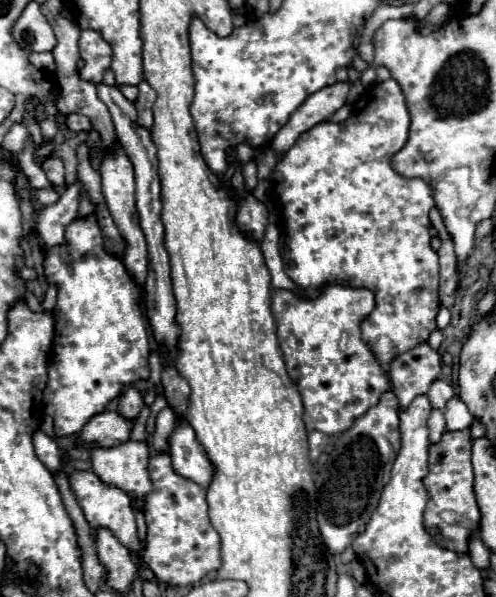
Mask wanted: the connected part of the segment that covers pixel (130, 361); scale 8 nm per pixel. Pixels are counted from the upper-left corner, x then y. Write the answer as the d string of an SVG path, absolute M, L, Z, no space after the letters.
M88 215L88 217L76 217L68 227L66 227L66 233L64 233L64 243L60 245L54 245L54 247L46 247L44 249L46 255L44 255L44 273L46 273L46 281L48 285L56 285L58 289L58 299L56 299L56 307L52 311L52 315L56 317L54 319L54 341L52 341L52 355L48 357L48 387L46 387L46 393L44 393L44 411L54 419L54 431L58 437L64 437L64 435L72 435L72 433L80 433L82 427L98 413L102 413L106 409L106 405L110 403L110 399L114 399L116 395L120 395L128 385L132 385L134 381L140 381L140 379L148 379L150 375L150 369L148 369L148 357L150 357L150 347L148 347L148 333L146 333L146 325L144 325L144 313L142 313L142 307L138 303L138 297L140 297L140 291L136 287L136 283L130 279L130 275L126 273L120 257L114 257L112 253L108 253L106 245L104 245L104 235L102 235L102 229L98 225L98 219L96 215Z

